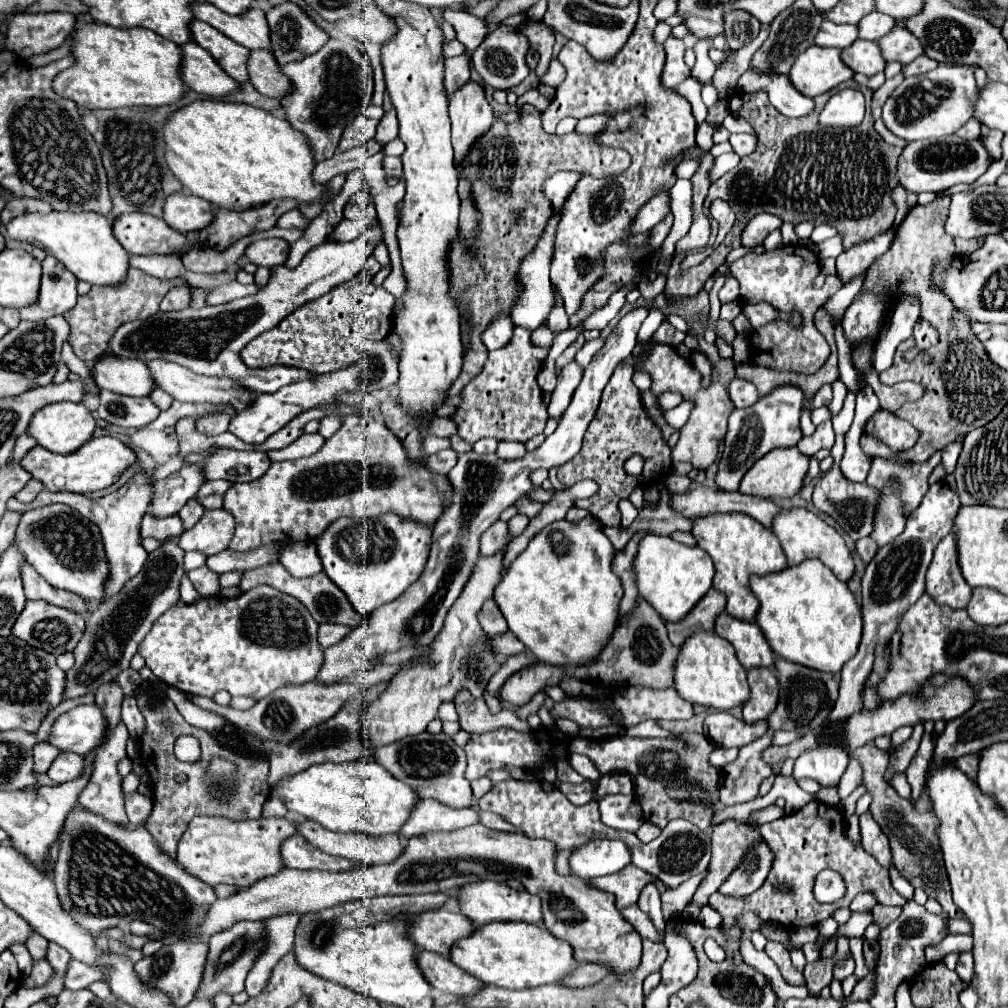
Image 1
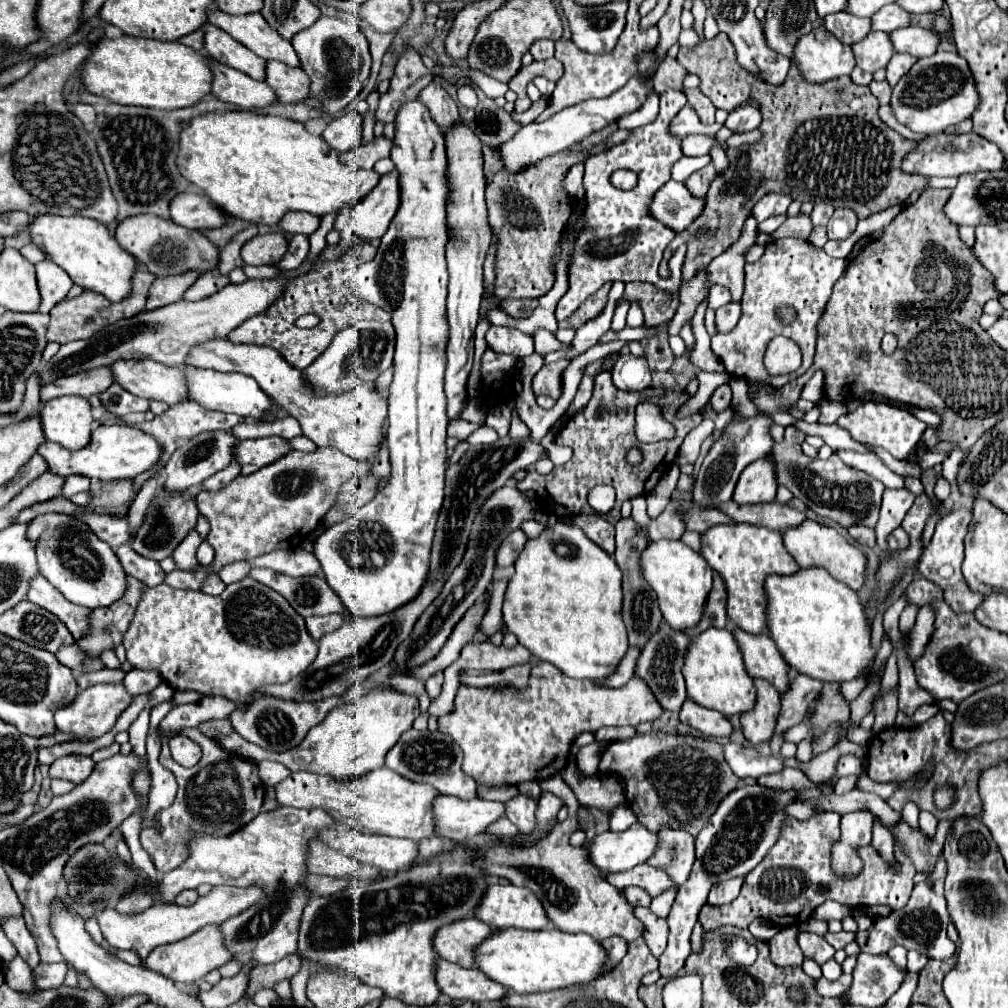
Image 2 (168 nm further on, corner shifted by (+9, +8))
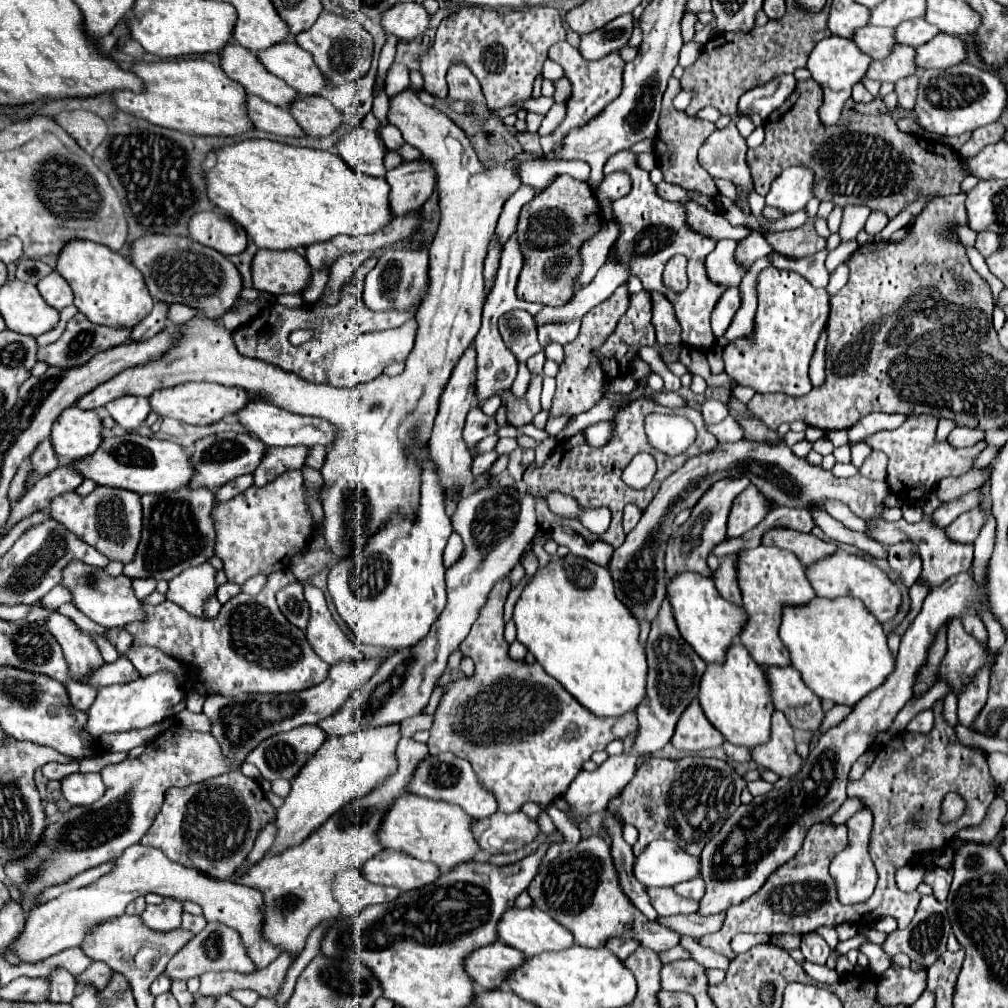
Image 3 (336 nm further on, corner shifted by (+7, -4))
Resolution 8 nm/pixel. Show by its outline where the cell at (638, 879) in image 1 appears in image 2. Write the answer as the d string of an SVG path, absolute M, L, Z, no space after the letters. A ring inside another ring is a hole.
M642 864L642 866L636 866L628 872L616 872L616 874L608 874L606 876L608 882L612 886L616 886L618 890L626 888L626 886L640 886L644 888L650 896L658 896L670 888L674 888L676 884L672 882L672 878L668 878L668 874L660 868L654 868L654 866L648 866L648 864Z

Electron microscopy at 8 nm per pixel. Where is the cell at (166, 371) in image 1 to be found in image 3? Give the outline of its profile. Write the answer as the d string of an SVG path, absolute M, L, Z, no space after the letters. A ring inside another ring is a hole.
M252 400L246 404L246 408L240 408L238 412L234 412L234 418L254 436L258 436L266 446L314 446L314 444L322 444L328 446L334 436L336 430L332 424L328 424L326 420L320 418L308 418L308 416L298 416L286 410L280 410L278 406L266 404L266 402L258 402Z

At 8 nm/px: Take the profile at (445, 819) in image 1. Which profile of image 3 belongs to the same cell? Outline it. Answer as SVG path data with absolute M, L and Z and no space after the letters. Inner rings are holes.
M496 812L486 820L474 820L474 838L482 852L498 854L498 852L512 852L528 842L534 840L538 834L536 820L530 820L522 812L502 814Z

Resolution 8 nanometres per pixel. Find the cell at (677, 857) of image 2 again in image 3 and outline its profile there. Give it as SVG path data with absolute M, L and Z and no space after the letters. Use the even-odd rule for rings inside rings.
M696 876L694 880L686 880L686 884L676 884L674 890L682 896L688 896L688 898L694 898L694 900L700 900L702 894L704 894L704 882L700 876Z

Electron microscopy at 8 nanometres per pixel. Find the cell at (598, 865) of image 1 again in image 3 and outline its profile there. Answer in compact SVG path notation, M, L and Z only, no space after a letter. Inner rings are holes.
M670 840L650 842L634 860L634 876L644 886L674 886L698 874L698 858Z

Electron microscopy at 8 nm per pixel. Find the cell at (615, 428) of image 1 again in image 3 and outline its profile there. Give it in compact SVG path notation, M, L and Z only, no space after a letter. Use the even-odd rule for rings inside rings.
M634 400L632 404L628 404L626 408L622 408L622 412L618 412L614 434L612 434L610 442L604 444L602 448L592 448L592 446L588 444L586 436L584 436L584 430L582 430L582 432L574 434L574 436L568 438L568 440L560 440L558 446L552 450L550 458L546 460L546 464L544 464L542 468L538 468L536 464L532 464L532 466L524 472L526 492L530 492L532 496L536 496L538 524L540 524L540 528L542 528L544 532L550 532L550 530L556 528L556 526L570 526L570 528L576 530L578 534L586 536L586 540L598 540L598 538L594 536L594 532L590 532L588 528L582 528L580 520L570 520L570 518L564 518L564 516L554 516L554 512L550 512L548 502L546 502L546 496L548 496L550 492L562 492L562 494L572 496L574 500L578 500L578 506L580 506L580 508L608 506L610 512L612 512L612 524L610 524L610 528L600 536L600 540L604 540L604 542L612 544L614 548L618 548L618 546L624 542L624 538L626 538L626 534L622 532L622 510L624 510L624 506L626 506L626 504L636 504L638 508L644 510L644 508L650 504L650 500L658 494L660 484L662 484L662 480L664 480L666 476L670 476L670 474L674 474L678 468L682 468L682 464L684 464L688 458L692 458L692 456L696 456L696 454L700 454L700 452L710 452L710 450L716 448L718 440L704 428L704 420L702 420L700 412L696 412L696 410L692 410L692 408L686 406L686 408L684 408L684 416L686 416L688 420L692 420L692 422L696 424L696 428L698 428L698 438L694 440L694 444L692 444L684 454L674 456L674 458L664 456L662 452L654 450L654 448L648 444L648 440L646 440L644 418L646 418L646 414L656 412L656 410L660 410L660 406L656 406L652 400ZM640 452L652 454L652 456L656 458L658 470L656 470L654 480L652 480L644 490L634 490L634 488L626 486L620 476L622 476L622 470L628 466L628 462L630 462L636 454L640 454Z

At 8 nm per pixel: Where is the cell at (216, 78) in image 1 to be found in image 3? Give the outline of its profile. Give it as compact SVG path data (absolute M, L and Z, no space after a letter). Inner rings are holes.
M248 94L246 114L250 116L252 124L264 132L272 132L278 136L302 136L304 134L286 108L274 106L258 96Z

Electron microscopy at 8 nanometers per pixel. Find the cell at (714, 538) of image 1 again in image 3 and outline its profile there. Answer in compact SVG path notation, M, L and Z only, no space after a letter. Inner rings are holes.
M758 546L738 552L736 570L738 586L744 598L744 612L748 618L746 628L740 632L740 642L760 666L788 666L790 654L778 636L782 604L806 604L816 596L806 580L804 566L794 554L784 552L782 548Z

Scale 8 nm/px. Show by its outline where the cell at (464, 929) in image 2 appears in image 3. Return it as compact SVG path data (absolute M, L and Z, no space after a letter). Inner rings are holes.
M496 940L494 944L486 944L486 948L476 948L466 956L464 968L466 974L478 984L482 990L500 988L504 984L504 976L518 968L526 956L512 946Z

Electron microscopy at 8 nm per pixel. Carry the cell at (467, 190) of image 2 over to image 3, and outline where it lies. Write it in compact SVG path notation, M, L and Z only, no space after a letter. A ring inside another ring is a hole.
M468 346L462 358L458 360L458 364L454 366L454 372L446 384L446 390L440 396L440 408L430 436L430 454L438 466L440 482L444 490L448 490L450 486L464 490L466 484L468 486L472 484L472 474L470 474L472 456L470 456L470 450L466 448L466 442L462 440L462 424L466 420L466 414L474 406L474 380L476 380L476 350L474 346Z

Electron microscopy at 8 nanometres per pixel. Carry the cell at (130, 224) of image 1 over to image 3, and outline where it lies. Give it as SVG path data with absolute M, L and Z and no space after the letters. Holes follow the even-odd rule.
M142 236L142 240L136 240L130 248L130 262L142 272L154 300L188 304L208 318L220 318L228 312L242 290L236 266L224 254L188 236Z

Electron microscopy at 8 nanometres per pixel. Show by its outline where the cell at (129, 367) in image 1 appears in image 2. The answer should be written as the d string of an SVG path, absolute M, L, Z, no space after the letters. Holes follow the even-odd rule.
M124 360L110 366L116 382L128 392L146 400L162 400L168 406L188 400L186 374L182 368L170 368L152 360Z

